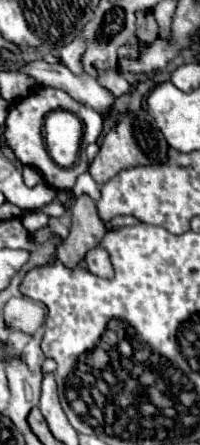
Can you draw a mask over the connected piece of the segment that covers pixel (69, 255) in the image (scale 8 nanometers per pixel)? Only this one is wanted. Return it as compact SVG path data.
M88 195L74 199L70 215L72 215L70 235L64 239L62 247L58 247L58 259L72 269L80 265L86 253L102 241L102 237L106 235L106 225L98 217L96 205Z

